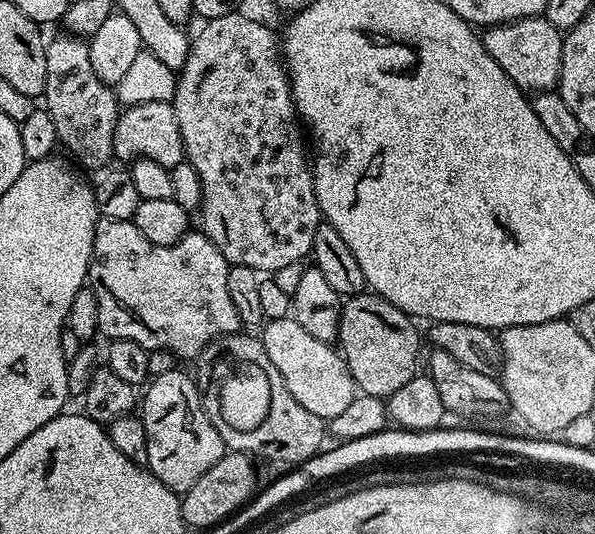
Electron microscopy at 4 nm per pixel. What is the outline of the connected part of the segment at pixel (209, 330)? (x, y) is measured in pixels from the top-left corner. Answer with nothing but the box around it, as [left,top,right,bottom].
[87,217,241,358]

